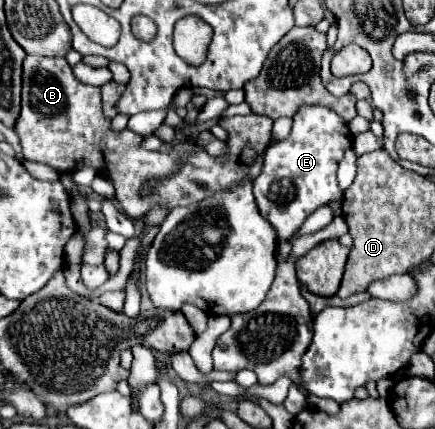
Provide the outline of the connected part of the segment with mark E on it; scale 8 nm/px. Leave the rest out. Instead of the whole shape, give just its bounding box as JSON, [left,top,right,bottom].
[253,106,351,242]

